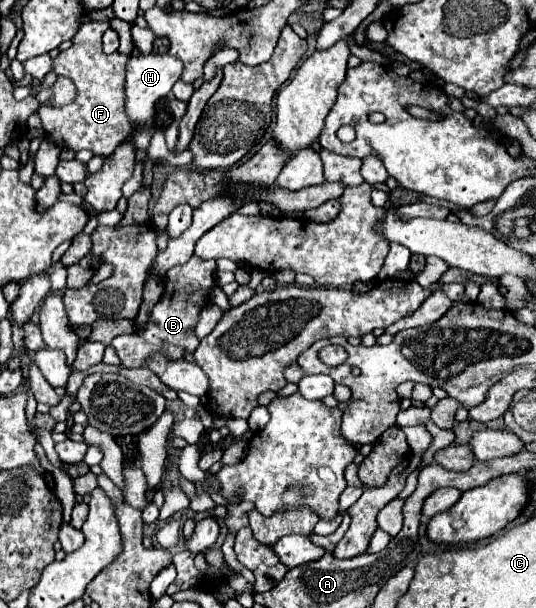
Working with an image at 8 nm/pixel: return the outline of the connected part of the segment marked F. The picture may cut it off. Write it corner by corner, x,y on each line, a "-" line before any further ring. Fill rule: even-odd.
90,21
90,23
80,25
78,33
72,39
72,47
68,51
60,51
58,57
52,59
52,71
56,75
70,77
78,89
78,95
76,95
74,103
62,107
62,109
40,109
38,111
42,125
44,125
44,131
46,131
46,137
52,143
56,143
58,147
74,149
74,151
90,149
94,155
106,155
106,157
110,153
114,153
114,149
122,141
126,141
132,133
132,127
130,127
128,117
124,113
124,69
126,69
128,57
120,55
120,53
106,55
102,51
102,35
104,35
104,29
108,29
108,27
110,27
108,21

